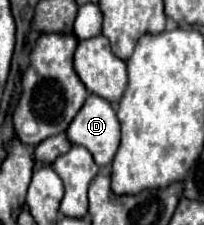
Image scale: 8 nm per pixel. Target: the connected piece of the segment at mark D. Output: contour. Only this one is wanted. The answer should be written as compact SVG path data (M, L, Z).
M91 93L81 111L71 121L67 135L71 143L87 147L99 167L109 165L117 153L121 139L113 105L107 99Z

